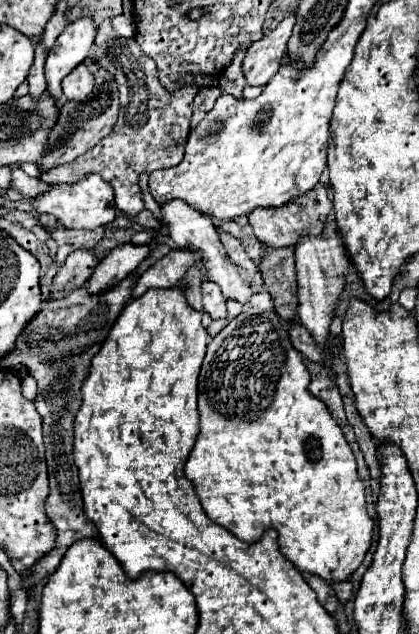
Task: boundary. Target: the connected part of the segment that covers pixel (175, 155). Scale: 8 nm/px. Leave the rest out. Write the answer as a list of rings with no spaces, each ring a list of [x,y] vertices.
[[[104,20],[98,26],[98,36],[94,42],[94,48],[90,52],[90,60],[96,60],[100,66],[110,70],[116,78],[118,90],[120,90],[120,116],[118,120],[138,122],[136,126],[126,124],[127,129],[136,129],[128,132],[127,137],[114,137],[109,135],[99,141],[95,147],[86,154],[78,156],[72,164],[62,164],[58,168],[50,168],[50,172],[42,172],[40,180],[46,184],[56,182],[70,182],[70,168],[76,174],[100,174],[112,188],[114,188],[114,200],[116,206],[126,214],[138,214],[144,210],[144,202],[138,188],[138,176],[142,172],[154,172],[162,168],[176,166],[184,156],[186,138],[190,132],[190,118],[192,118],[192,102],[194,94],[198,92],[198,86],[184,84],[174,92],[166,92],[158,80],[156,64],[150,56],[142,54],[134,38],[122,38],[118,36],[110,20]]]

